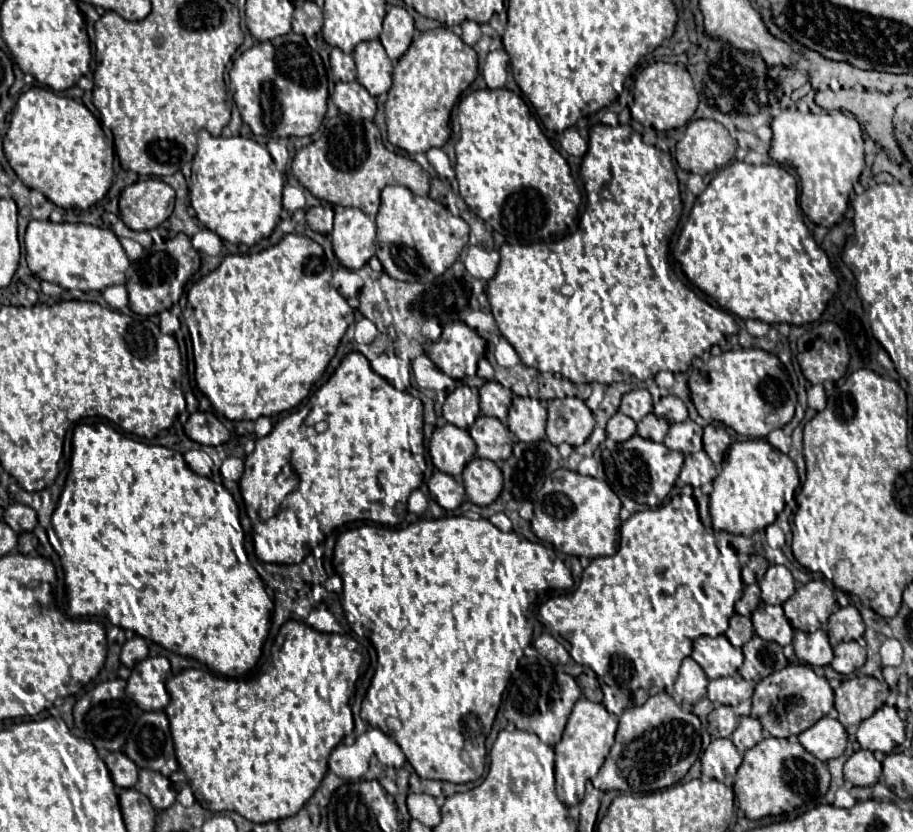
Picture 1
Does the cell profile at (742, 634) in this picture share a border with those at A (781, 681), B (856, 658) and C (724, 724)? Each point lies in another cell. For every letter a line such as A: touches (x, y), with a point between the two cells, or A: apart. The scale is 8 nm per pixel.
A: apart
B: apart
C: apart

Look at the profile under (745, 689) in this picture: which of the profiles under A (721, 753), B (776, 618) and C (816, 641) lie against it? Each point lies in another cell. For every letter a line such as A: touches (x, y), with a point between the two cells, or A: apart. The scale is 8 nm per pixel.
A: apart
B: apart
C: apart

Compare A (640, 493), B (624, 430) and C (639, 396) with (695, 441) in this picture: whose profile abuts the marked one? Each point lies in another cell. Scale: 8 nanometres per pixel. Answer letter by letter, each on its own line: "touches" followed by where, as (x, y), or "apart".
A: touches (673, 449)
B: apart
C: apart

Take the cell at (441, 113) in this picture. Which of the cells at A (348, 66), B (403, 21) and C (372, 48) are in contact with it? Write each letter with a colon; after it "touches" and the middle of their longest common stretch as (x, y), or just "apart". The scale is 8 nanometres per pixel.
A: apart
B: touches (407, 48)
C: touches (392, 80)

